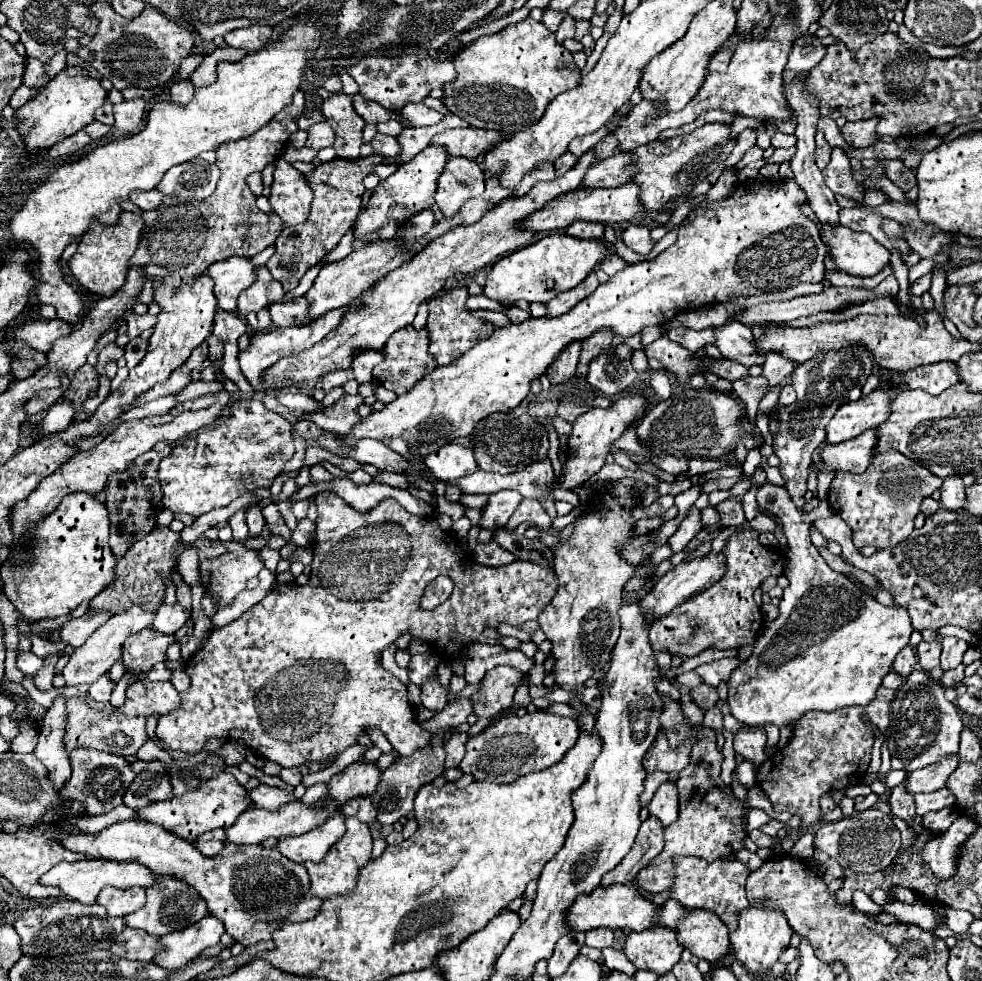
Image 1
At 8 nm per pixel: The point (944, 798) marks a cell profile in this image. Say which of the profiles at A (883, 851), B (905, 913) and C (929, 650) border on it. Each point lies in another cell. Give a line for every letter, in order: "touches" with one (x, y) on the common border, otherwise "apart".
A: apart
B: apart
C: apart

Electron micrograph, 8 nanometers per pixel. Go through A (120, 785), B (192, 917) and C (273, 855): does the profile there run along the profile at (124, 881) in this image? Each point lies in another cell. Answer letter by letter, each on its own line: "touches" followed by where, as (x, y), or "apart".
A: apart
B: touches (153, 882)
C: touches (127, 861)

